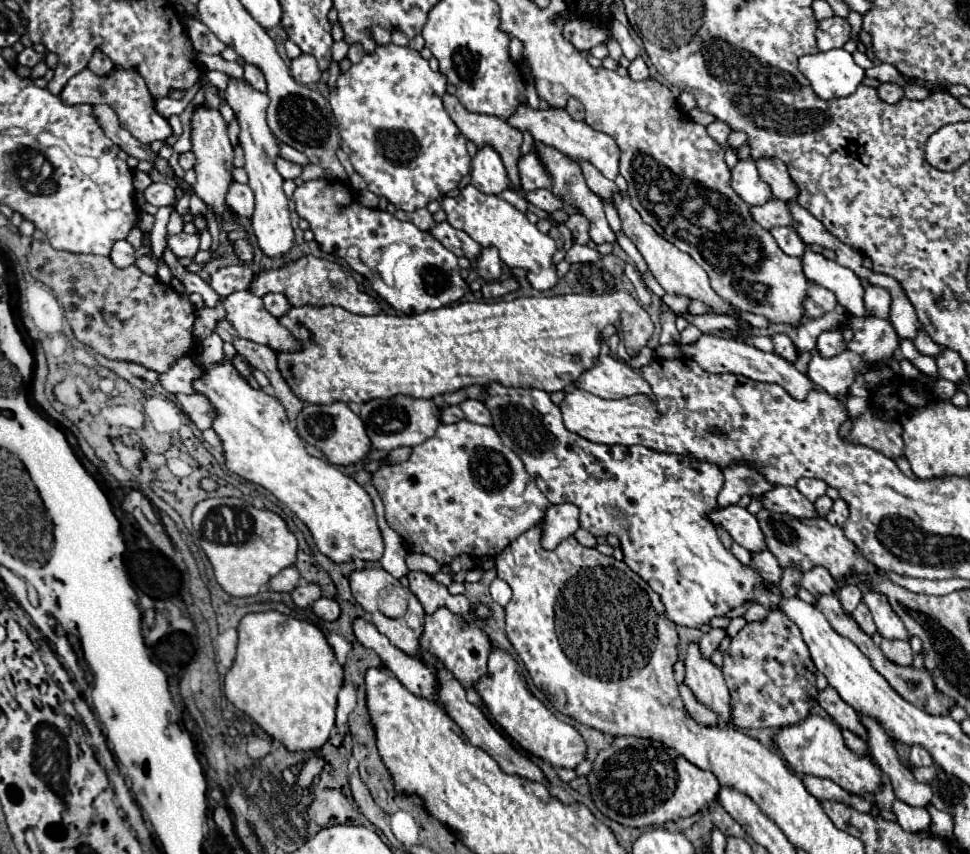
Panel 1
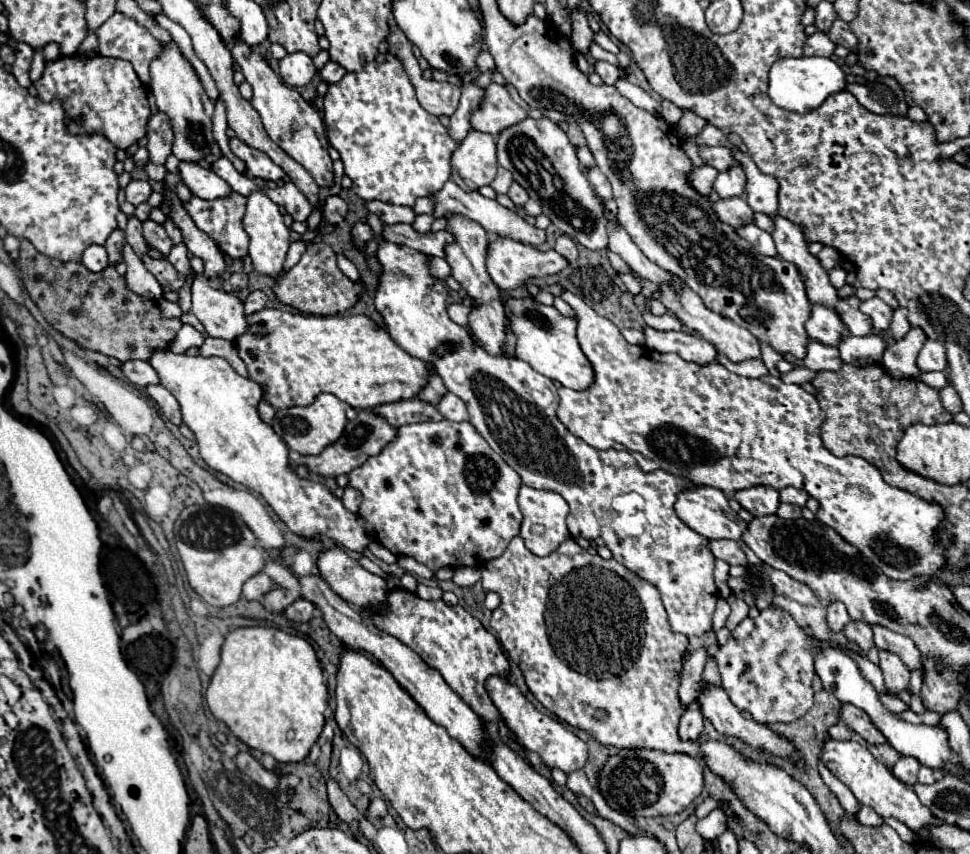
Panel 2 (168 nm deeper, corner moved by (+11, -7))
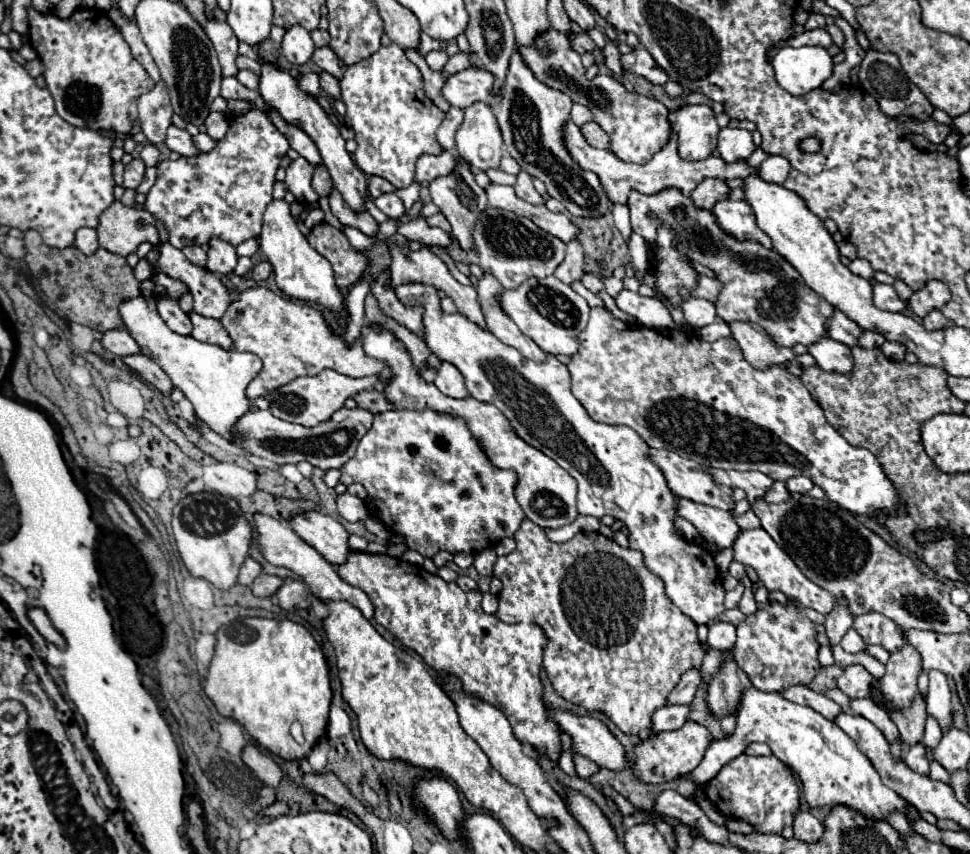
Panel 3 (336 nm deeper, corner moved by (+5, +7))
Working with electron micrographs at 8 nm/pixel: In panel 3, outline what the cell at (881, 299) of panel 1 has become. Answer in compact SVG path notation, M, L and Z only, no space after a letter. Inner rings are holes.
M875 284L875 306L887 312L903 312L907 308L907 300L899 298L891 284Z

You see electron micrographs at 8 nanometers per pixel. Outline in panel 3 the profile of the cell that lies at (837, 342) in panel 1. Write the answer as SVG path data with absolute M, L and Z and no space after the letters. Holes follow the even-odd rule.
M825 336L819 342L811 344L809 354L815 358L817 366L823 368L825 372L847 374L853 368L853 358L851 358L849 346L839 344L835 340L831 340L829 336Z

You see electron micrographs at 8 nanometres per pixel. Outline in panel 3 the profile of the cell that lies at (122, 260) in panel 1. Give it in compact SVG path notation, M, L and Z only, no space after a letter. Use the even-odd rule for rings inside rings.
M79 228L79 232L75 232L75 246L87 256L93 254L99 248L97 232L93 228Z

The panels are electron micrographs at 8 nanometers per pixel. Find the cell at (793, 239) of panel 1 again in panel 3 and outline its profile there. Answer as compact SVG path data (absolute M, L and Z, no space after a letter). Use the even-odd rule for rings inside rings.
M719 200L711 208L713 216L719 220L723 232L735 236L737 240L755 240L765 248L771 248L771 240L755 224L755 216L747 202L743 200Z

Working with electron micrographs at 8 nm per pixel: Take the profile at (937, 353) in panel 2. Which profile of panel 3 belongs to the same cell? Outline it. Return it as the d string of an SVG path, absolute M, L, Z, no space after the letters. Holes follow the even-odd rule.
M931 310L925 318L923 318L923 326L927 328L927 330L939 330L939 328L945 328L945 326L949 326L951 322L939 312L939 310Z

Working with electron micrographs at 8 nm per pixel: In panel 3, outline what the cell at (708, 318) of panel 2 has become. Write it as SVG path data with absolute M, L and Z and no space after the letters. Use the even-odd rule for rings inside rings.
M735 322L731 324L731 334L739 342L745 360L757 368L767 370L771 366L785 368L787 364L795 364L795 354L791 348L783 348L773 342L773 338L753 322Z

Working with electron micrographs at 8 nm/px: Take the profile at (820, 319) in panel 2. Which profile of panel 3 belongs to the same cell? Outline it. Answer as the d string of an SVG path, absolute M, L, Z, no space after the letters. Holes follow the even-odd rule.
M835 310L835 314L829 318L827 328L829 328L829 336L833 340L839 340L841 344L847 344L849 348L853 348L855 340L859 340L859 336L863 334L863 330L853 320L843 316L843 312L839 312L839 310Z

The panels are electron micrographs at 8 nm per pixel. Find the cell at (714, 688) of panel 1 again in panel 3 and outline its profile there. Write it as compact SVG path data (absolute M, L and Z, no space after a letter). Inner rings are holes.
M755 688L743 692L733 736L713 740L711 750L705 752L699 768L695 768L695 772L687 778L693 780L697 788L703 788L719 772L719 768L737 758L751 742L769 744L773 754L799 774L803 798L809 808L825 808L839 802L875 820L885 820L891 812L903 812L907 820L921 818L921 812L913 804L907 804L903 796L881 782L871 760L859 752L857 744L833 720L827 720L809 706L799 706L785 700L777 692L759 692Z

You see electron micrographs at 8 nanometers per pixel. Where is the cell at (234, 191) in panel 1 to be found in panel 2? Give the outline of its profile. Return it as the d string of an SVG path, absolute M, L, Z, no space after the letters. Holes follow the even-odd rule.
M181 162L179 164L179 170L181 170L181 178L183 182L187 184L187 188L197 194L199 198L205 198L205 200L213 200L213 198L227 198L233 190L231 186L221 180L215 172L211 170L205 170L203 166L197 166L197 164L187 164L187 162Z

